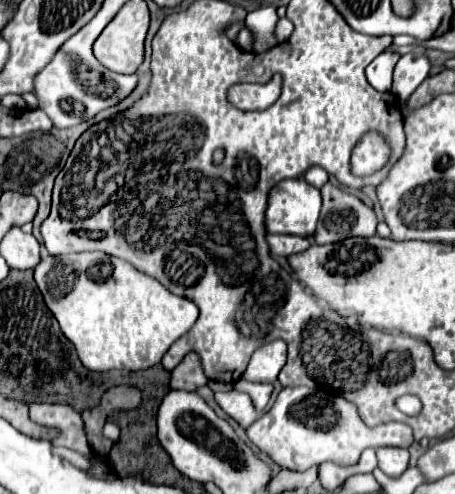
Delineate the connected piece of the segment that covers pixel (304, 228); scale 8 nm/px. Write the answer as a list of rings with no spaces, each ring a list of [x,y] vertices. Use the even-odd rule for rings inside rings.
[[[305,179],[279,181],[279,185],[275,185],[275,189],[271,189],[271,193],[267,197],[265,229],[267,229],[267,233],[285,233],[285,235],[311,237],[315,233],[319,211],[321,211],[319,189],[309,185]]]

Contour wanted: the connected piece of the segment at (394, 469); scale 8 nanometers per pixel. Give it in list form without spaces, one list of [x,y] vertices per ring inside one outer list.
[[[379,447],[377,449],[379,469],[389,477],[399,477],[409,467],[409,451],[399,447]]]

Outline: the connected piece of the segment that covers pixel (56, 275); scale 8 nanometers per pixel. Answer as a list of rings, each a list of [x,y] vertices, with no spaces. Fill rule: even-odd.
[[[101,251],[67,253],[63,257],[47,255],[35,267],[35,281],[43,293],[47,307],[59,321],[63,335],[75,345],[81,363],[91,371],[139,371],[157,365],[167,349],[193,327],[199,315],[199,309],[193,301],[173,295],[157,279],[135,271],[131,263],[105,255]]]

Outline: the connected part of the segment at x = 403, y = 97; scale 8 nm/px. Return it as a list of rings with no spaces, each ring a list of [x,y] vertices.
[[[403,55],[397,65],[395,65],[395,73],[393,73],[393,87],[391,93],[395,93],[395,97],[399,97],[401,103],[405,103],[411,93],[421,85],[421,81],[427,77],[431,69],[431,63],[425,55]]]

